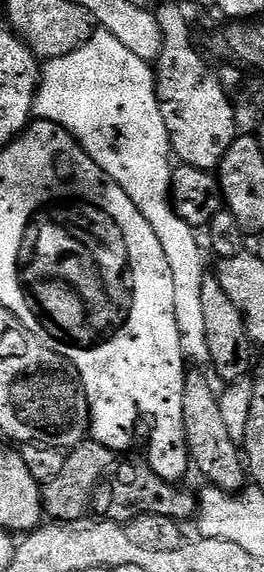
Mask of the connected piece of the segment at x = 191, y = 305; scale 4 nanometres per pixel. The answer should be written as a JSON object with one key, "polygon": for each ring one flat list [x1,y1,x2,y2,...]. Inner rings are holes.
{"polygon":[[103,31,93,33,91,39,82,47,78,47,78,51,70,51,70,55,62,55,53,61,44,61,42,72,40,75,40,83,36,87,36,98,32,104,33,114,41,121,52,121,56,125,61,125,67,133,72,134,72,138,87,151,90,159,94,159,94,163,98,163,98,167,104,172,105,177,109,181,113,181,118,187,122,187,122,191,126,191,126,195,130,195,130,203,134,203,134,207,138,207,138,211,142,211,142,219,146,219,146,223,150,223,150,227,154,227,154,235,158,235,158,243,162,243,162,251,166,251,166,263,170,263,170,275,174,279,174,319,178,319,178,335,182,343,182,351,185,358,189,362,208,361,208,348,206,347,206,327,202,320,202,279,206,276,204,269,204,253,200,250,200,241,197,230,192,229,185,223,181,217,176,214,170,200,170,192,172,188,172,140,168,138,166,131,166,123,162,119,162,111,160,104,156,98,156,75,153,66,147,61,138,59,138,55,134,55,128,48,122,47,122,43,118,43,118,39,114,39,114,35]]}

